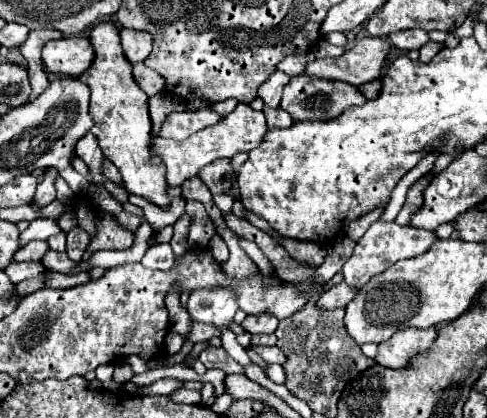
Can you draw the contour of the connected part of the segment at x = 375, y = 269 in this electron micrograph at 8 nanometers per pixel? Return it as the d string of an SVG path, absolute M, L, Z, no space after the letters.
M377 219L367 233L357 241L353 255L349 257L349 261L343 265L345 269L345 283L349 283L349 287L353 289L361 289L373 275L383 273L387 267L391 267L393 263L401 261L401 259L409 259L409 257L419 257L423 253L427 253L431 249L431 245L437 241L436 233L422 228L406 227L397 225L394 221L387 222L383 219Z

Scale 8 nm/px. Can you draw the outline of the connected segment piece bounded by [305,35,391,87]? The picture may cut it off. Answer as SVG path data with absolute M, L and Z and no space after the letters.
M363 37L357 39L351 49L341 57L325 57L307 63L305 75L315 75L321 79L345 81L355 87L361 87L369 81L381 77L387 55L391 53L389 41L381 37Z

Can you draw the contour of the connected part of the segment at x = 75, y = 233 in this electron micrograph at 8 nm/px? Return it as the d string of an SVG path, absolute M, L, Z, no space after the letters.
M75 227L71 233L67 233L67 255L73 261L81 261L89 243L91 243L91 237L81 227Z

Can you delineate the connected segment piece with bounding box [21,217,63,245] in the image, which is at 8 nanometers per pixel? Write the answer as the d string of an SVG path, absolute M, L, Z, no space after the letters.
M39 217L39 219L31 221L29 227L21 233L21 245L29 243L33 239L45 239L47 241L49 237L59 235L59 233L63 233L63 231L57 225L57 219L43 219L43 217Z

